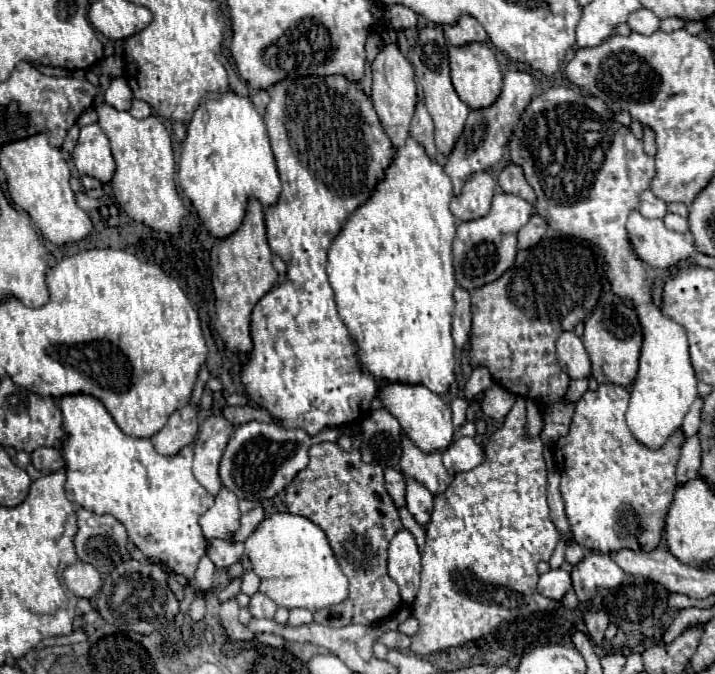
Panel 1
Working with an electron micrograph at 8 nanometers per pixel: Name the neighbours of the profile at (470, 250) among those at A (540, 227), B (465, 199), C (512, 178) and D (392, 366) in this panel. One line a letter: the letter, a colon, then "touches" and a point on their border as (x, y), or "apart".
A: touches (520, 228)
B: touches (483, 215)
C: touches (517, 195)
D: touches (452, 255)

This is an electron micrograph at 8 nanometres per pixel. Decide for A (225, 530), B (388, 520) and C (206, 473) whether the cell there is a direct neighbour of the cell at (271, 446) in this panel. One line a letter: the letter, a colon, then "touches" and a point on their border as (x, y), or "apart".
A: touches (231, 492)
B: touches (308, 460)
C: touches (221, 457)

